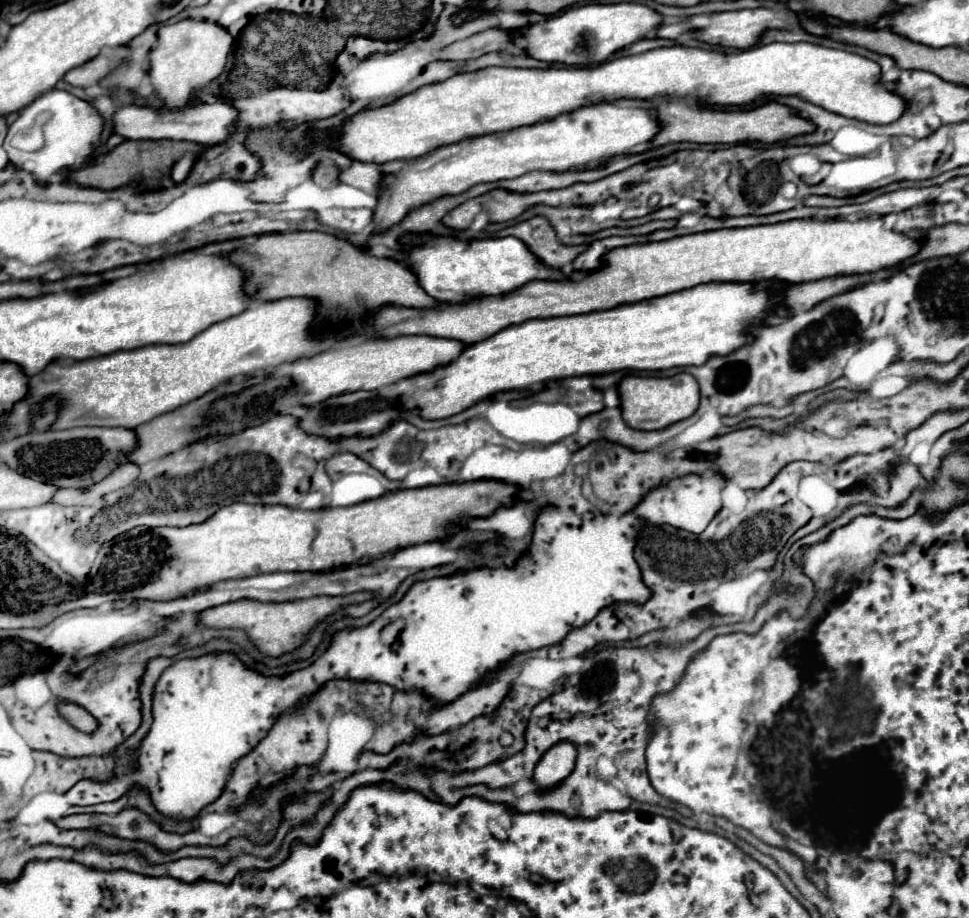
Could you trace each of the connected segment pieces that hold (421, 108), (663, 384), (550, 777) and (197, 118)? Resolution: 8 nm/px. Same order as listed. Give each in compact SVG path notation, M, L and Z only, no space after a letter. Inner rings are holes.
M768 43L768 45L756 45L756 47L750 47L750 49L744 49L744 51L738 51L738 53L722 53L722 51L712 51L712 49L700 49L700 47L682 47L682 45L676 45L676 47L662 47L662 49L652 49L652 51L646 51L646 53L640 53L640 55L628 55L628 57L618 57L618 59L610 59L610 61L604 61L596 67L548 67L548 69L512 69L512 67L486 67L486 69L478 69L478 71L472 71L472 73L460 73L460 75L454 75L442 83L434 83L434 85L424 85L420 87L418 91L410 93L410 95L404 95L400 97L396 103L392 105L386 105L386 107L380 107L380 109L364 109L360 113L356 113L350 121L344 123L344 129L342 129L342 135L338 139L332 139L330 145L340 149L342 153L346 153L348 157L352 159L358 159L358 161L364 161L364 163L388 163L388 161L404 161L404 159L418 159L418 157L426 157L428 153L444 147L444 145L454 145L462 139L468 139L468 137L484 137L484 135L492 135L492 133L504 133L504 131L512 131L512 129L518 129L518 127L524 127L524 125L536 125L536 123L544 123L544 121L550 121L550 119L556 119L564 113L572 113L584 105L596 105L600 101L620 101L620 99L638 99L638 101L650 101L650 99L656 99L656 97L668 97L668 99L704 99L706 103L718 103L718 105L748 105L748 103L754 103L758 99L766 99L766 97L780 97L780 95L794 95L794 97L800 97L812 105L818 105L822 109L828 109L832 113L838 113L838 115L844 115L844 117L850 117L850 119L858 119L858 121L866 121L866 123L876 123L876 125L886 125L886 123L892 123L892 121L898 121L904 111L906 111L906 101L904 97L896 95L894 91L888 91L880 85L880 65L876 61L870 61L862 55L856 55L856 53L848 53L848 51L842 51L842 49L830 49L830 47L822 47L822 45L814 45L814 43Z
M678 373L674 377L636 377L630 375L618 385L620 409L628 427L636 431L664 429L676 421L688 419L700 403L698 383L690 373Z
M562 741L550 747L534 769L536 789L552 789L552 785L560 785L560 781L564 781L564 777L572 773L574 761L576 761L576 747L572 743Z
M230 101L186 107L182 111L158 111L150 107L122 107L114 115L114 129L126 139L176 139L194 143L222 143L236 131L240 111Z

